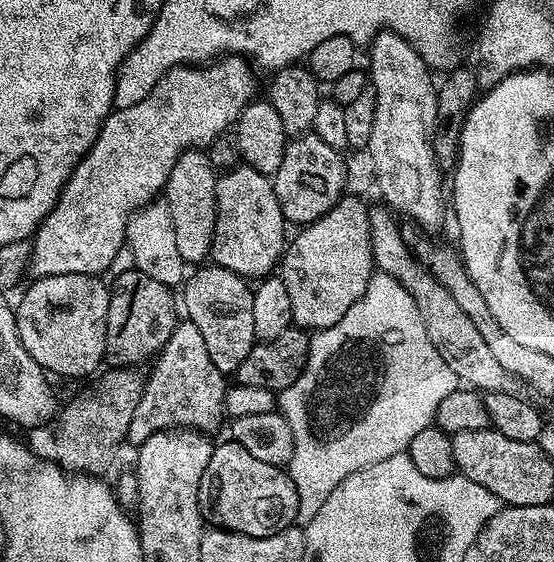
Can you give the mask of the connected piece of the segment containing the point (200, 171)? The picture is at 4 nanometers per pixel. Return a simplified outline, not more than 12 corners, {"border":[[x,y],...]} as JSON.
{"border":[[208,151],[171,166],[163,199],[187,264],[209,256],[218,173]]}

